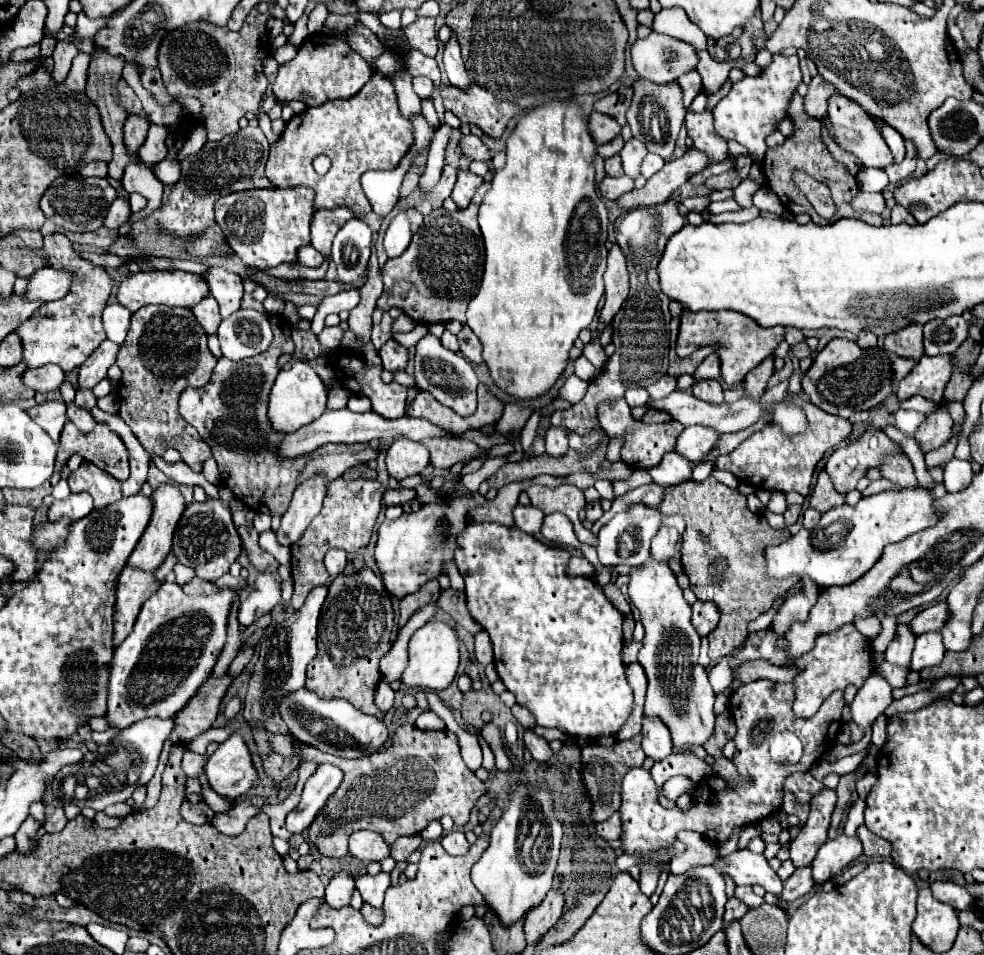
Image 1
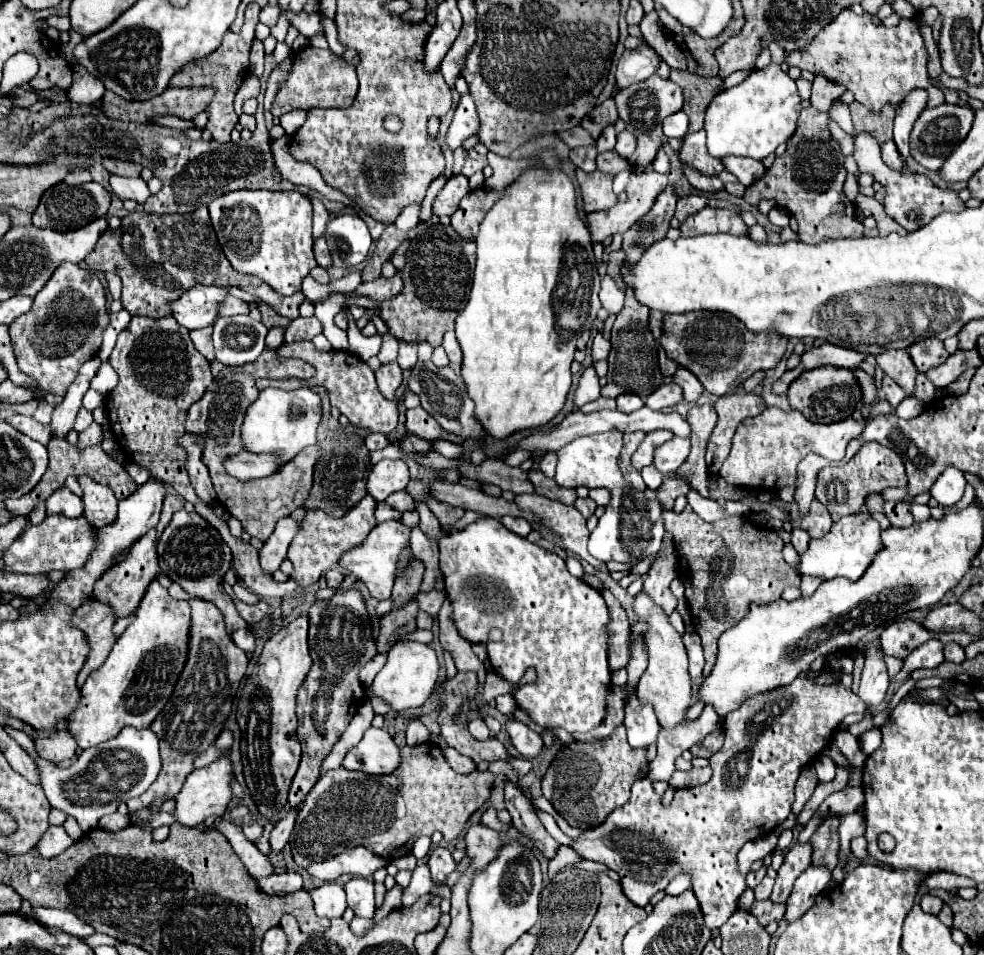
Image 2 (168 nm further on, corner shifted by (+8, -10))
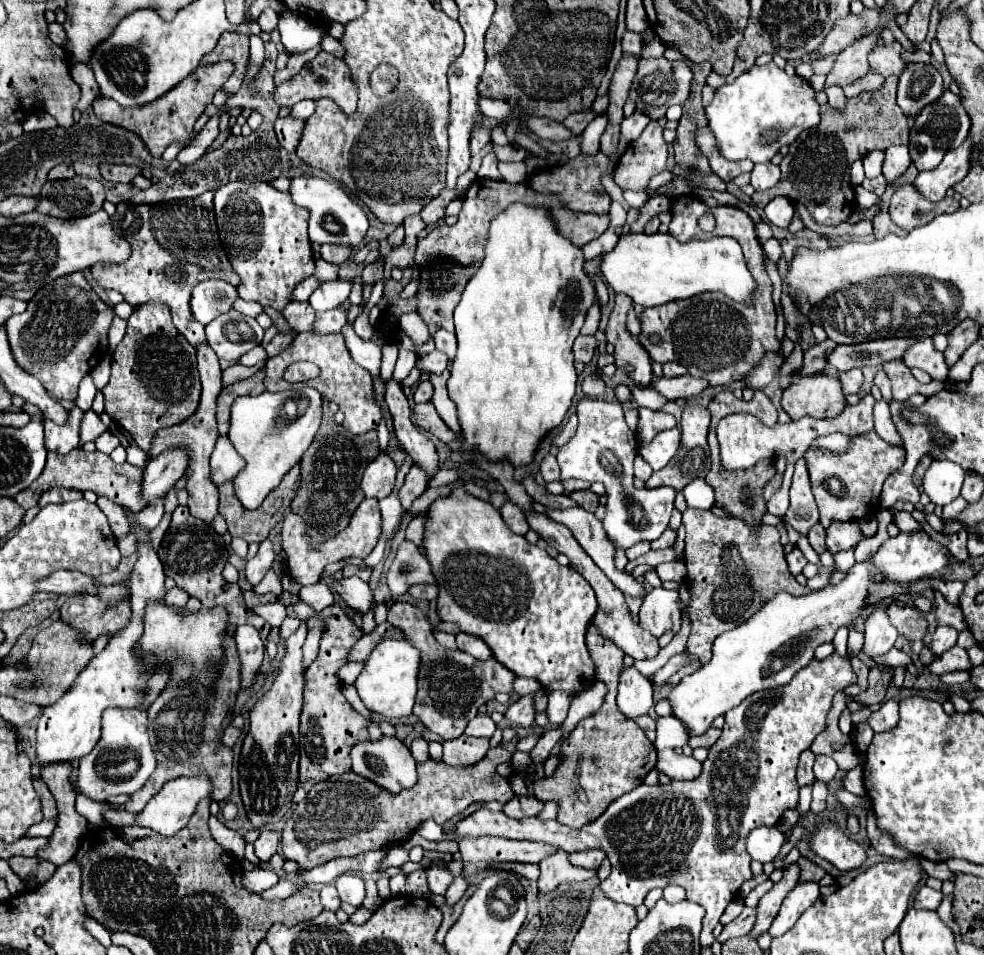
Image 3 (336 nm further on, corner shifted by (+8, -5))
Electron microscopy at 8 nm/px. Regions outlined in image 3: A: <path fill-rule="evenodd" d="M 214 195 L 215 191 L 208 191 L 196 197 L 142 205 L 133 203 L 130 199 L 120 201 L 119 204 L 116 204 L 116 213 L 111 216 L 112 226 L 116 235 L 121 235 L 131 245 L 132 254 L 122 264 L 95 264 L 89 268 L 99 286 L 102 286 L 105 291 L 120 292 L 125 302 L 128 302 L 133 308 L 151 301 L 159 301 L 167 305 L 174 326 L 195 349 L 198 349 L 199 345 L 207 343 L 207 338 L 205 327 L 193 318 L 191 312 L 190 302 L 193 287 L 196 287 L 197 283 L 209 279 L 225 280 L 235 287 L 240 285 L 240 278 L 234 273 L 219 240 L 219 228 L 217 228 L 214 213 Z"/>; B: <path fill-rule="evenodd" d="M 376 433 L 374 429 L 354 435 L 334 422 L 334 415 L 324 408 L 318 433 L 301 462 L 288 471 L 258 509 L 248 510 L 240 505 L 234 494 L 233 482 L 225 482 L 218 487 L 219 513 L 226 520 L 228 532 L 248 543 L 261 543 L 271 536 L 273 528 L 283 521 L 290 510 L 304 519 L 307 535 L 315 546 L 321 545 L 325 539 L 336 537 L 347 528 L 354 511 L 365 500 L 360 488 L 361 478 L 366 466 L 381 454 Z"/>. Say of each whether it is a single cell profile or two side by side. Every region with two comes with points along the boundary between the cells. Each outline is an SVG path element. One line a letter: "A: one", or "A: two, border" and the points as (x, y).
A: one
B: two, border (299, 465), (300, 482), (289, 503), (290, 509)

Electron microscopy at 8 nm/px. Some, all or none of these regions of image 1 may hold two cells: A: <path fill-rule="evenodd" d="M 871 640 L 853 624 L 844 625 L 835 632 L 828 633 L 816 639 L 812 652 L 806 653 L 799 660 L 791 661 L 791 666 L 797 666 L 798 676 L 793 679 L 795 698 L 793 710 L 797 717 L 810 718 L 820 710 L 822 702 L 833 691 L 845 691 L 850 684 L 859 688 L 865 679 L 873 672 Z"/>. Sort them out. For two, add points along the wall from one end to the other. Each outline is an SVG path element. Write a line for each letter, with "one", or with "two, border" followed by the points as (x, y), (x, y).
A: one

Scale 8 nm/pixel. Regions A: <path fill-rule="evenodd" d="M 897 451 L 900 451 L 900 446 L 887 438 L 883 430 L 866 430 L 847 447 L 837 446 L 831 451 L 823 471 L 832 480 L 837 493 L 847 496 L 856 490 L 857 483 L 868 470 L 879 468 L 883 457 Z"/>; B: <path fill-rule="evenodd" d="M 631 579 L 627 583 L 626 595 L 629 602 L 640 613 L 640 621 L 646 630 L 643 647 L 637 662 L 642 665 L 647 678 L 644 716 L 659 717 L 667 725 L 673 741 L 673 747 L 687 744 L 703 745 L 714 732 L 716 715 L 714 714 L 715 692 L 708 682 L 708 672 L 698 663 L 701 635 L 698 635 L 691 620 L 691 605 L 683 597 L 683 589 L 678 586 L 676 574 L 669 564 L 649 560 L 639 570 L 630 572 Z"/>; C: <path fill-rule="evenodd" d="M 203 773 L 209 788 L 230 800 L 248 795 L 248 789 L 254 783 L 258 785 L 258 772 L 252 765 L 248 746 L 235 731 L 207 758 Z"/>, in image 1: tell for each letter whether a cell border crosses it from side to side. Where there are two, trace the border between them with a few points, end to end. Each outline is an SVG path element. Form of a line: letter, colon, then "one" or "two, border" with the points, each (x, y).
A: one
B: one
C: one

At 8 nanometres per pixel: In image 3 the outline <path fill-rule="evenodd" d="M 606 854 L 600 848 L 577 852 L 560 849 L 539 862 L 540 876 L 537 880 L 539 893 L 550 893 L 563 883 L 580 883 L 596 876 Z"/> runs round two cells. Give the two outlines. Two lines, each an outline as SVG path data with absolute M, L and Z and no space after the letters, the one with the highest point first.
M591 848L583 851L569 853L569 864L587 869L598 869L606 854L600 848Z
M560 849L539 862L540 876L537 880L539 893L550 893L563 883L580 883L596 876L597 869L572 866L569 864L569 852Z

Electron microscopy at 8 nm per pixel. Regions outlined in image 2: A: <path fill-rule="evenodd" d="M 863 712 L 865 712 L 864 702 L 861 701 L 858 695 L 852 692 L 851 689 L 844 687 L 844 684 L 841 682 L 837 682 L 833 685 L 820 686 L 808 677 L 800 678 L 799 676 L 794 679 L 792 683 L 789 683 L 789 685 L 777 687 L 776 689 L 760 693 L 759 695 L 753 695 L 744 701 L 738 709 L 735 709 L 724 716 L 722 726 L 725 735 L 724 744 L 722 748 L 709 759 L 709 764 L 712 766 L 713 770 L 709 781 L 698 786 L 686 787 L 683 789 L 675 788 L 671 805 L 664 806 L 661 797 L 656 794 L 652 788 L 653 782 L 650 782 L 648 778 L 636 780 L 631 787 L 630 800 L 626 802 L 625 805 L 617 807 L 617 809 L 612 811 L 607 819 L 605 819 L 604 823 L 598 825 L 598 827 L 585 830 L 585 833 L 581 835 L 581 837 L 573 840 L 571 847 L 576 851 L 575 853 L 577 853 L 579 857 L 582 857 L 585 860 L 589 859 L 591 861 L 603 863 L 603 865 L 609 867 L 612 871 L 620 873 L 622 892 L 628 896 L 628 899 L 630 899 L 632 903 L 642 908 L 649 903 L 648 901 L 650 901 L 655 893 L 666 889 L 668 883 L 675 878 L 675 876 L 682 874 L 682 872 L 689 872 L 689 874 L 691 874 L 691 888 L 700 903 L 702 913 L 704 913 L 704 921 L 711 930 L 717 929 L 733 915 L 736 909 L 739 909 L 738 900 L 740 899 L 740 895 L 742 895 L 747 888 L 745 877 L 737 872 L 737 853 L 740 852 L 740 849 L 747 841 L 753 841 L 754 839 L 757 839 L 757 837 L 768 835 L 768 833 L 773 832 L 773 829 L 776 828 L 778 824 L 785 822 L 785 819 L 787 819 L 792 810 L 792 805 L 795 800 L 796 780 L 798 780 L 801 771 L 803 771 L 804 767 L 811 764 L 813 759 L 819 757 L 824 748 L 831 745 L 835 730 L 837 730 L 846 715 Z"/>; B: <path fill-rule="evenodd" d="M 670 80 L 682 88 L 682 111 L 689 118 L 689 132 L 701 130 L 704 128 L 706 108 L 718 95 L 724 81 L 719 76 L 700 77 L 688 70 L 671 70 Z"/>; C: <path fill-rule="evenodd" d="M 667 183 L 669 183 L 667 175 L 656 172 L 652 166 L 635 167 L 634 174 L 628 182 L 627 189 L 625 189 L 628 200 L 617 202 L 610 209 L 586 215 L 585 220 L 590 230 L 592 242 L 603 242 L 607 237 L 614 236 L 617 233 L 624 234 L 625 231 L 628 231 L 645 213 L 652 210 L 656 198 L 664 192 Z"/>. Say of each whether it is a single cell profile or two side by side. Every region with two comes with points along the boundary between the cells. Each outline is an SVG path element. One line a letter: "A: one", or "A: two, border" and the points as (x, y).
A: one
B: one
C: one

